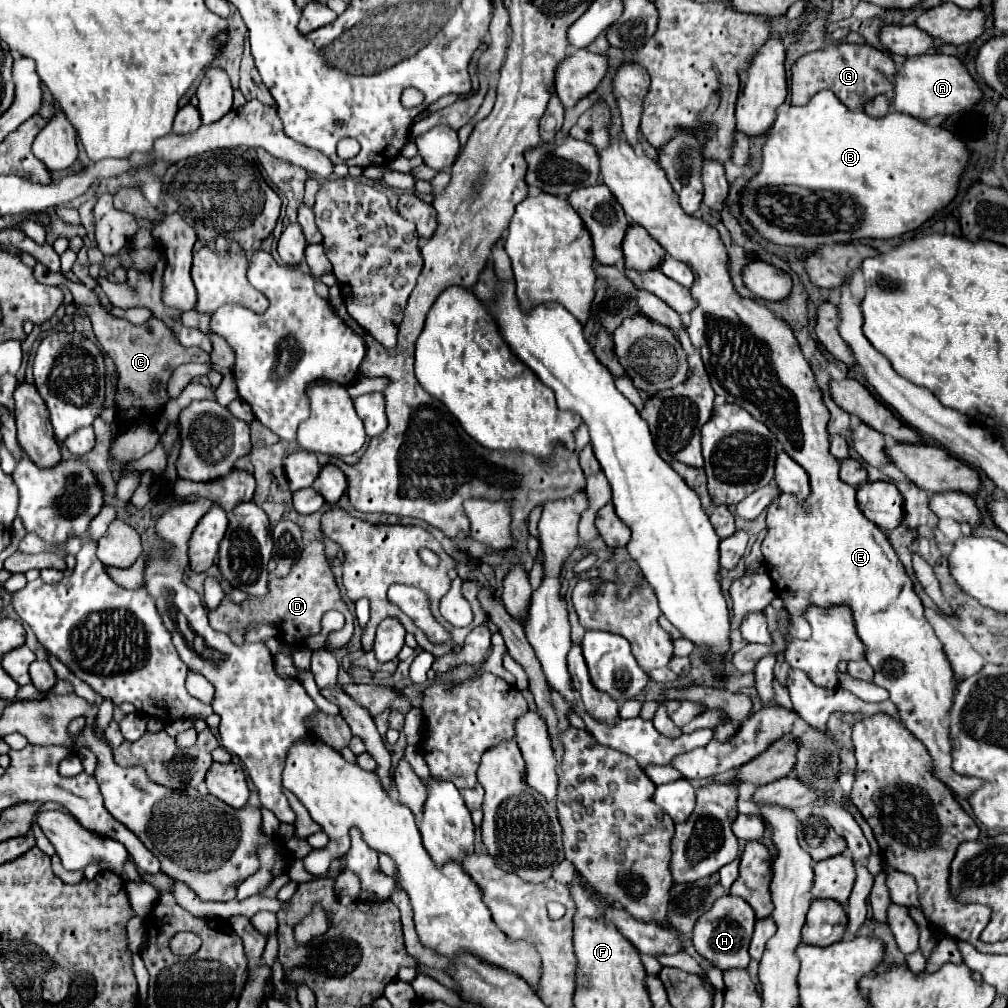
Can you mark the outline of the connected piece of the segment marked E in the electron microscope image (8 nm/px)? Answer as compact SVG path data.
M610 136L608 148L598 152L600 156L600 176L602 182L612 190L614 198L624 208L626 216L644 226L648 234L660 242L660 246L674 256L676 260L686 262L694 272L694 286L692 286L692 298L698 302L698 306L692 310L692 320L688 326L688 334L692 344L700 350L706 372L710 376L712 388L716 394L724 396L728 404L736 404L752 414L754 420L766 424L778 438L778 442L784 446L784 452L796 460L806 474L810 476L810 498L808 506L810 512L804 514L804 506L794 502L790 494L778 496L766 510L766 524L768 534L762 542L762 554L764 554L764 566L774 580L776 594L782 598L786 610L790 610L790 632L798 638L808 638L810 626L806 626L806 620L802 618L802 610L806 604L816 604L820 608L832 608L846 604L852 610L854 624L858 638L866 646L866 660L874 668L874 684L882 686L890 692L890 700L898 706L898 714L902 724L926 746L930 758L932 758L932 770L934 776L946 784L956 796L970 798L972 792L980 790L982 780L960 776L952 770L952 744L950 744L950 728L948 728L948 716L952 710L952 700L956 694L956 684L952 666L948 658L944 656L942 642L934 634L934 628L924 618L924 606L920 598L916 596L912 588L912 580L906 574L902 562L898 560L890 540L886 534L870 522L862 510L856 504L856 488L850 484L844 484L838 476L840 462L830 454L830 438L826 432L828 424L828 408L822 402L820 388L814 384L812 368L808 366L806 358L800 352L798 340L794 338L790 326L776 318L766 306L758 304L756 300L742 298L728 274L728 254L726 246L722 244L718 230L706 224L704 220L698 220L694 216L684 214L684 210L678 204L678 196L674 194L664 170L656 160L650 156L638 156L636 148L632 148L622 136Z

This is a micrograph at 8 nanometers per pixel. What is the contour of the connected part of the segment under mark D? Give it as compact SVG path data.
M310 542L302 552L300 562L292 566L288 576L270 580L270 592L266 596L248 598L244 604L236 604L228 596L224 596L222 602L218 604L218 608L208 612L208 618L210 618L210 626L214 630L230 634L230 638L236 644L244 642L244 630L250 624L274 624L274 626L278 626L278 630L282 634L282 636L278 636L282 642L296 644L294 648L300 648L304 638L308 638L312 634L318 634L322 630L320 622L322 622L322 616L328 610L338 610L346 618L346 624L340 632L330 632L328 634L328 644L344 646L350 640L352 632L354 632L354 616L350 614L348 606L340 598L340 592L338 592L334 576L330 572L330 566L326 562L322 544L320 542Z

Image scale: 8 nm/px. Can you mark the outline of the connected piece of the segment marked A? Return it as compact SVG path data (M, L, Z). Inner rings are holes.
M920 54L910 56L896 70L894 80L894 98L890 100L892 110L914 116L914 118L930 118L930 116L950 116L954 112L966 110L980 100L978 84L966 72L962 62L956 56L944 54Z

